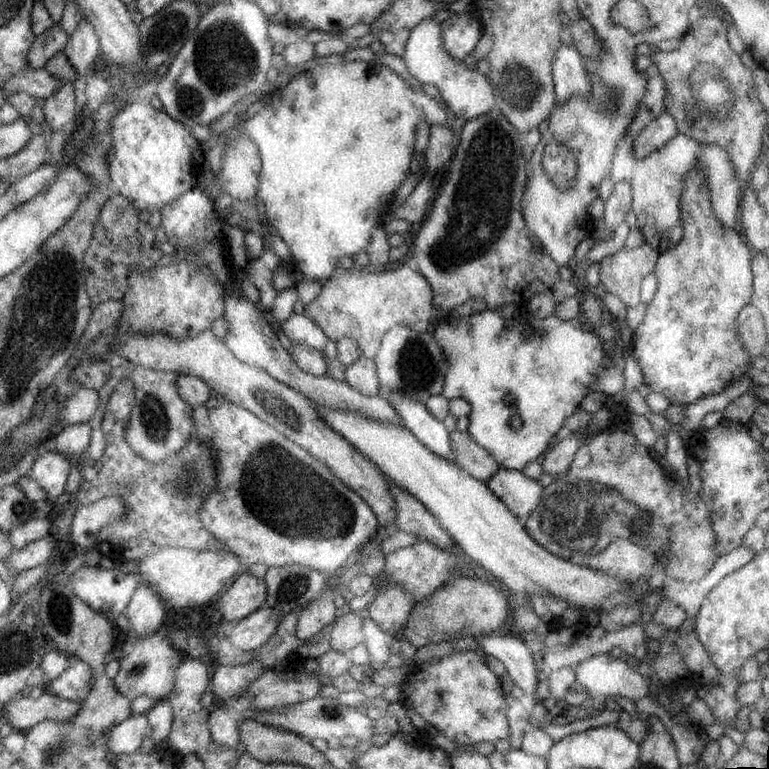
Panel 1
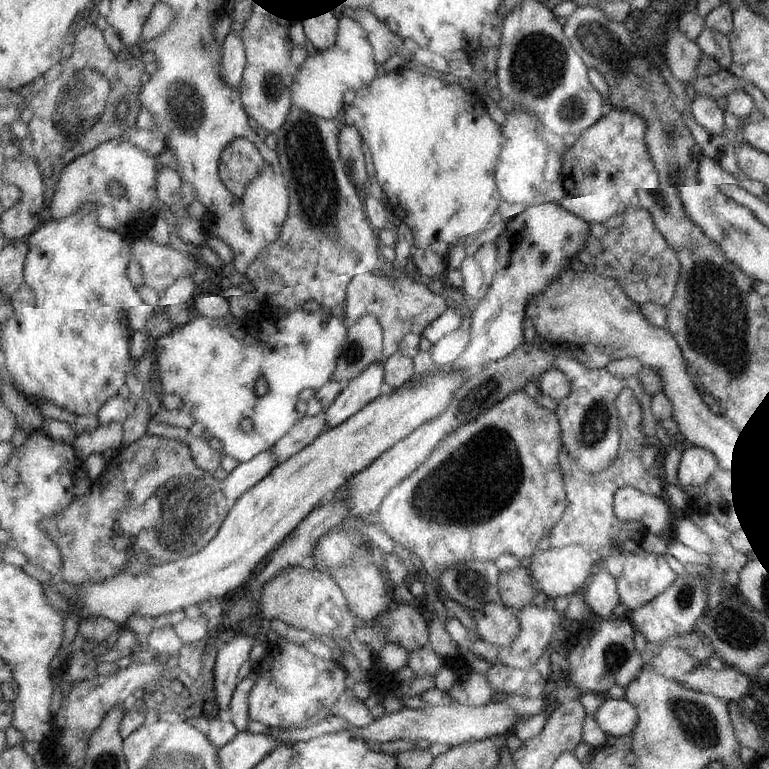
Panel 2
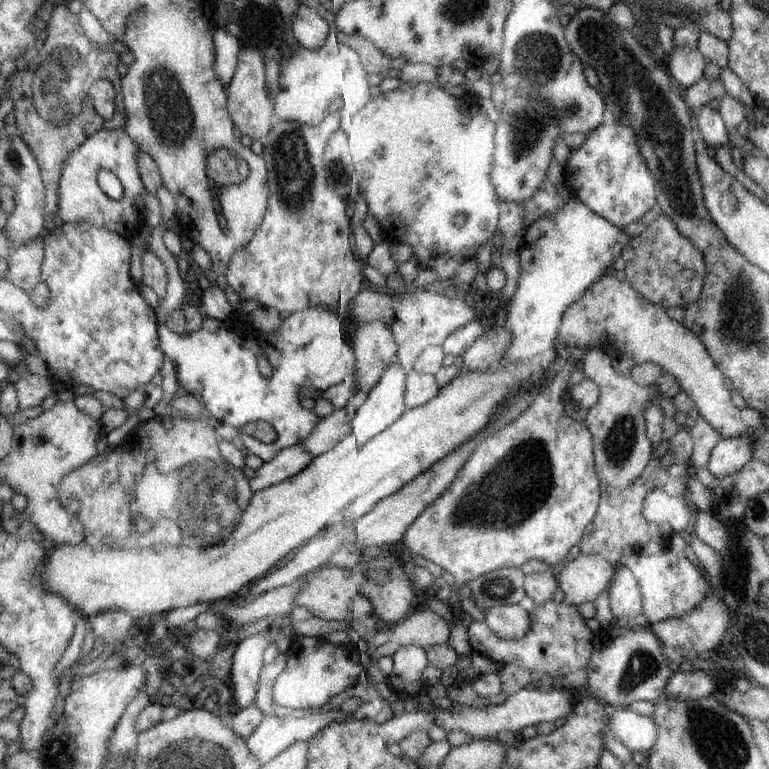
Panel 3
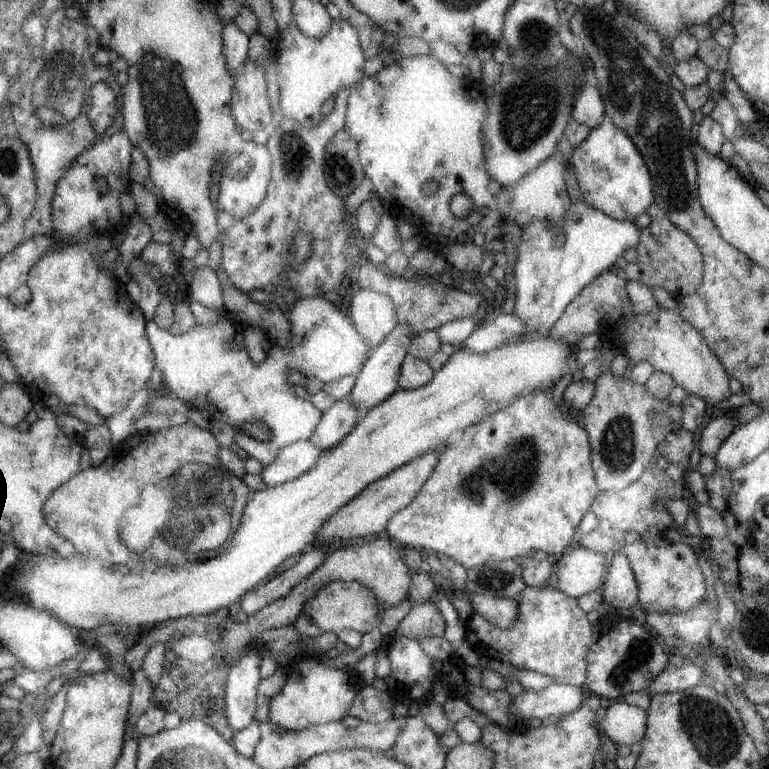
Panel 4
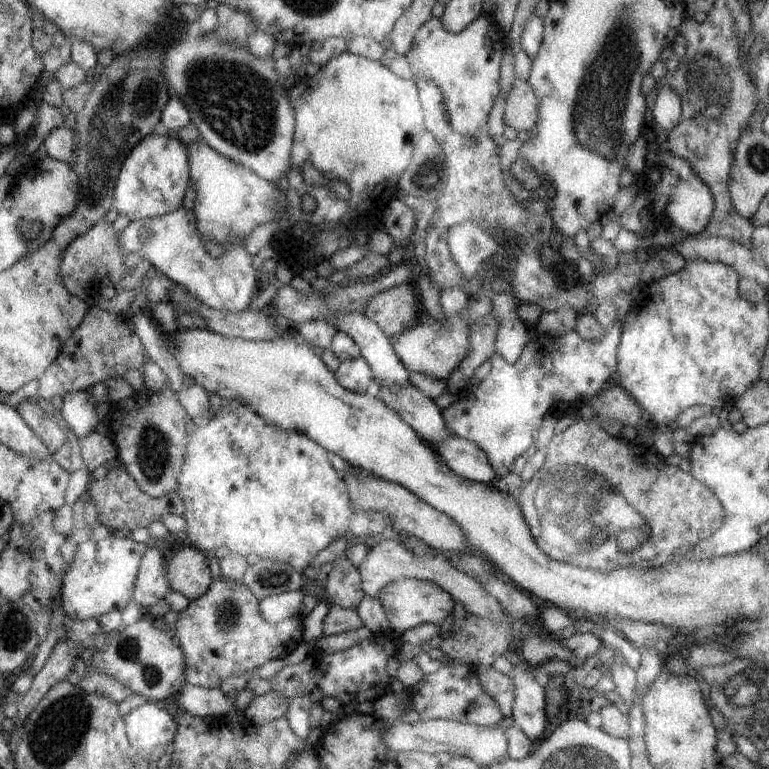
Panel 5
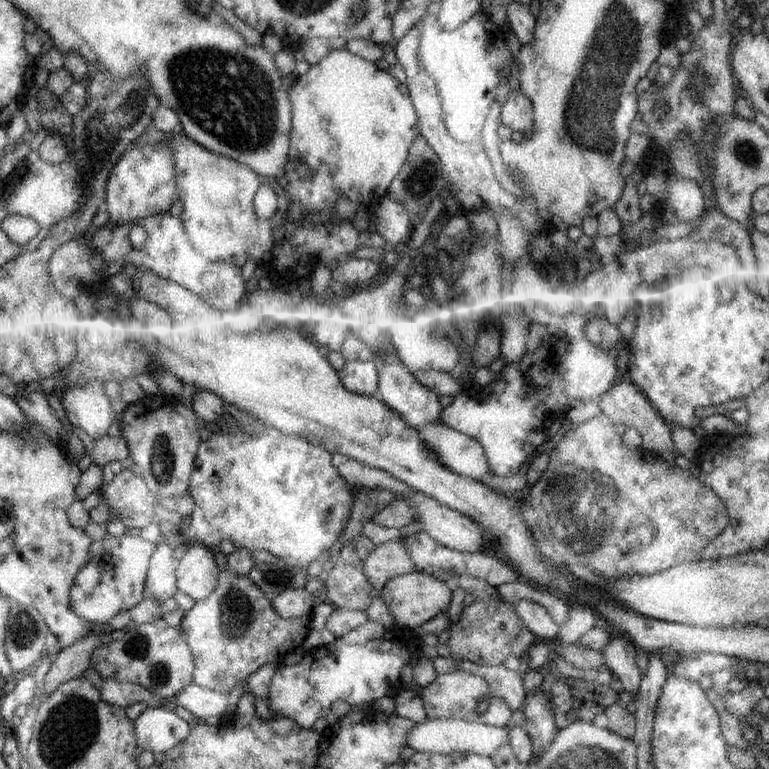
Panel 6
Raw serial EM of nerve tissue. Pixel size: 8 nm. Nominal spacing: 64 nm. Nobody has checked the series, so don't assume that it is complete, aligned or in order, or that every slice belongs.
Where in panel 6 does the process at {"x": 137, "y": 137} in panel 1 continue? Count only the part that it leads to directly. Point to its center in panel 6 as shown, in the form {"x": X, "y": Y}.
{"x": 141, "y": 182}

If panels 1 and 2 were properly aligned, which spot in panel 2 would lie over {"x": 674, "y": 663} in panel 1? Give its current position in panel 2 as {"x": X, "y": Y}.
{"x": 85, "y": 663}

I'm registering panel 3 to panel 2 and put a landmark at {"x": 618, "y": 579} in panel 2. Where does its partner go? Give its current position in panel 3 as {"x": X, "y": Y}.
{"x": 646, "y": 586}

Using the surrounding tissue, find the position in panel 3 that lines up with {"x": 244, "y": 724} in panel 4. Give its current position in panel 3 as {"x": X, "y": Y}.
{"x": 247, "y": 707}

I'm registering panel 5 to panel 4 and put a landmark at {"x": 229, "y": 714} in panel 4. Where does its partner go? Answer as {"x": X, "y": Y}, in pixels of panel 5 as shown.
{"x": 539, "y": 714}

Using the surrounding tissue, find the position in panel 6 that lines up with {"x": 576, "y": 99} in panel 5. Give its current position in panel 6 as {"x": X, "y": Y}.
{"x": 569, "y": 99}

